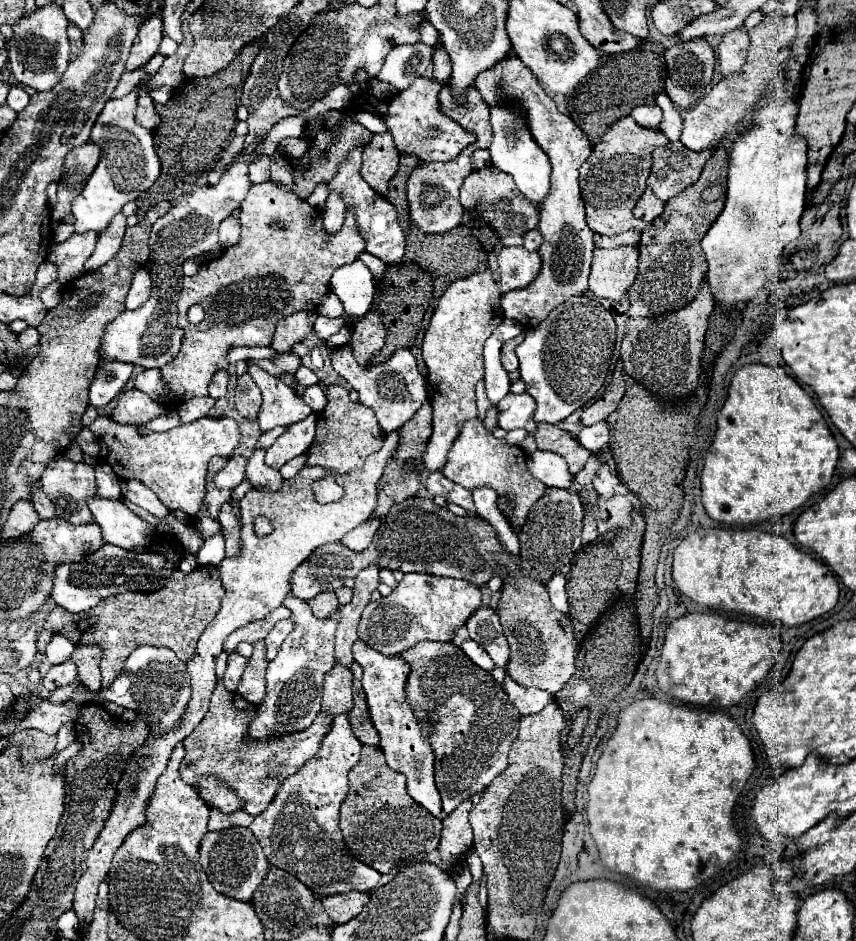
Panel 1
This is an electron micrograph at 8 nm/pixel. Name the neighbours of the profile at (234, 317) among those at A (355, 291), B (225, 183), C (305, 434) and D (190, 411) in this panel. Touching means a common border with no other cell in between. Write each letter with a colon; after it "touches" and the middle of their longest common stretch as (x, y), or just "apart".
A: touches (336, 269)
B: touches (177, 324)
C: apart
D: touches (191, 398)

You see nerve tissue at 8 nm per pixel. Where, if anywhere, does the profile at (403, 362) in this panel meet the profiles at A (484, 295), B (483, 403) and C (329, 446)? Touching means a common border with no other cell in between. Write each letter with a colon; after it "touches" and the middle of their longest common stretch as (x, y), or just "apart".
A: touches (426, 388)
B: apart
C: touches (374, 414)

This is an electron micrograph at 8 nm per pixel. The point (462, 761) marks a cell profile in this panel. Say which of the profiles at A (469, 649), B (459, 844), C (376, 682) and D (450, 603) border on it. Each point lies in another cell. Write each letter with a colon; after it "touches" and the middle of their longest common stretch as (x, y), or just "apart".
A: touches (473, 662)
B: touches (458, 805)
C: touches (425, 734)
D: touches (423, 640)

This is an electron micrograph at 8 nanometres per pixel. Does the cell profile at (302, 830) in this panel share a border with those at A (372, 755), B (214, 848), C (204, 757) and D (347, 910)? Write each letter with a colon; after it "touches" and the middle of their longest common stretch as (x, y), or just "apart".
A: touches (341, 828)
B: touches (259, 845)
C: touches (296, 771)
D: touches (345, 892)

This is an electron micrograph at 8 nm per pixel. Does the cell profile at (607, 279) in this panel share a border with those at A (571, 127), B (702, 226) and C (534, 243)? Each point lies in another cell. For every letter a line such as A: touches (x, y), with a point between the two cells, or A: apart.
A: touches (590, 268)
B: touches (637, 268)
C: apart

